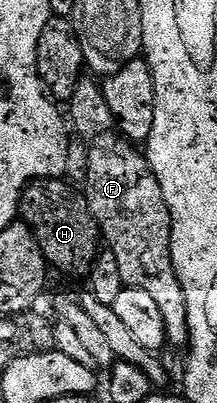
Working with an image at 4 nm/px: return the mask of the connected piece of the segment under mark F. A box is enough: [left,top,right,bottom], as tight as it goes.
[88,143,188,349]

